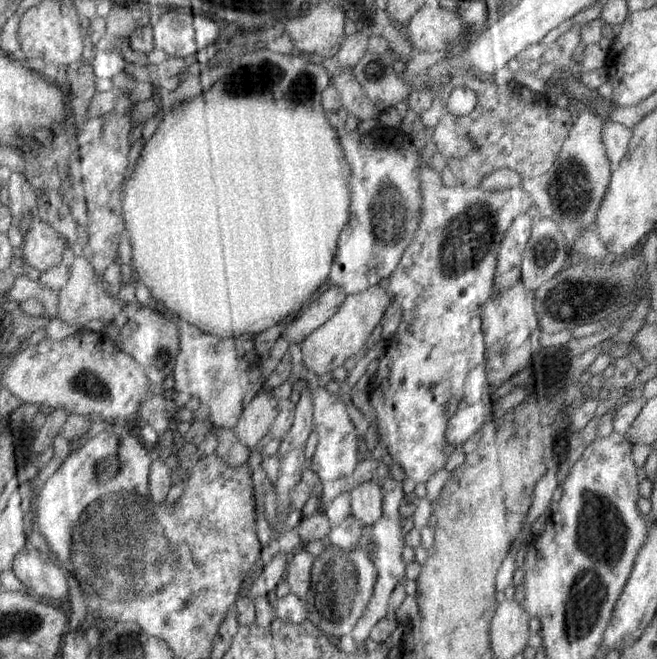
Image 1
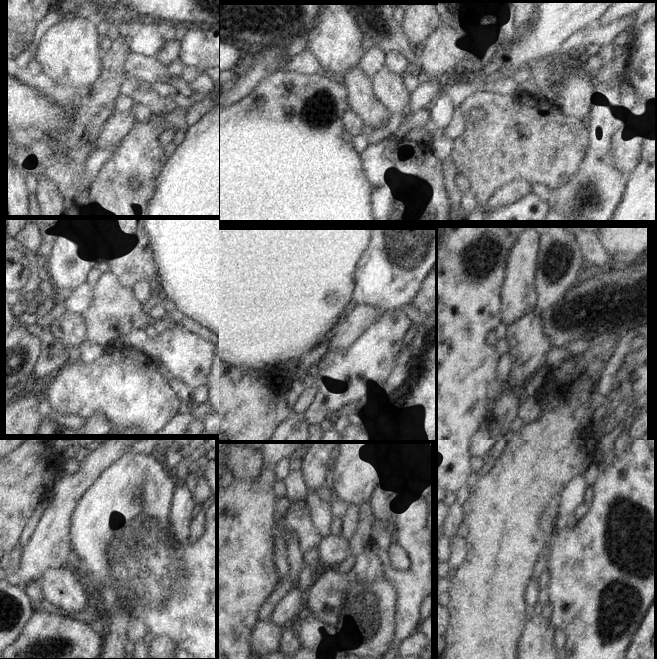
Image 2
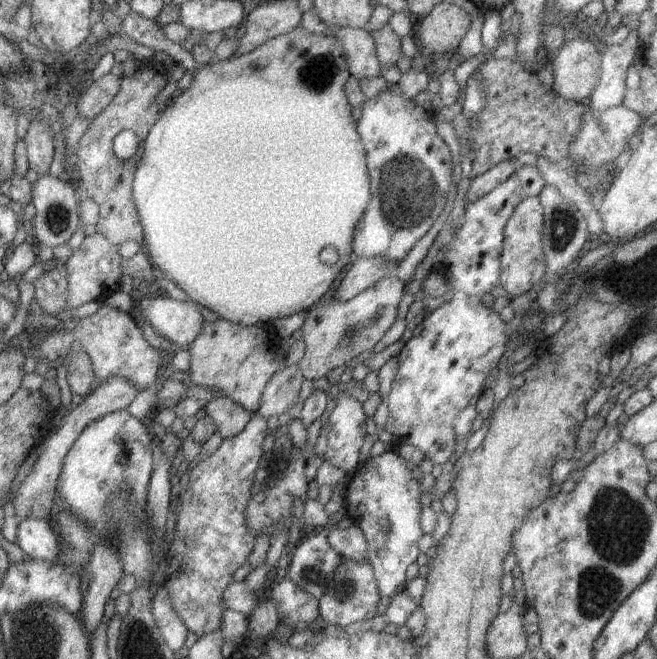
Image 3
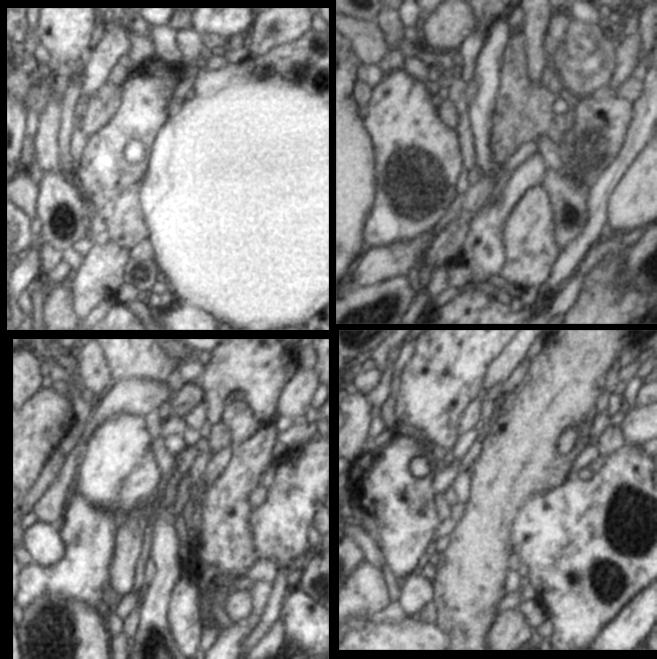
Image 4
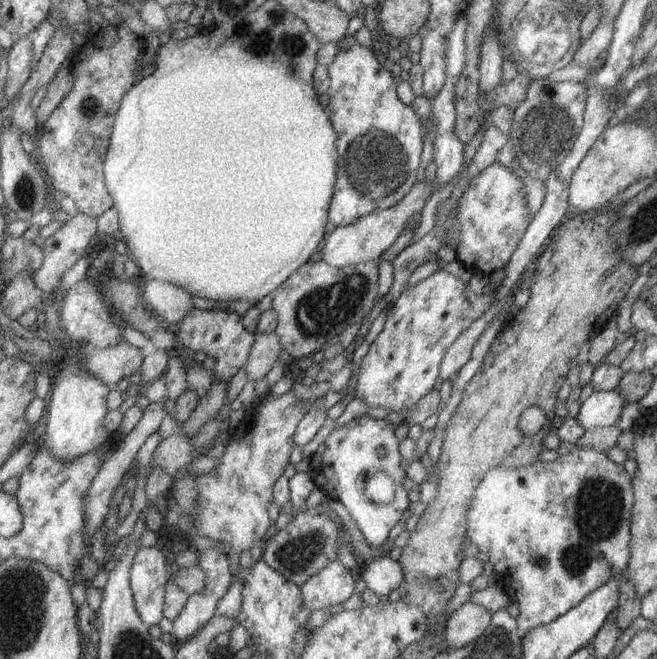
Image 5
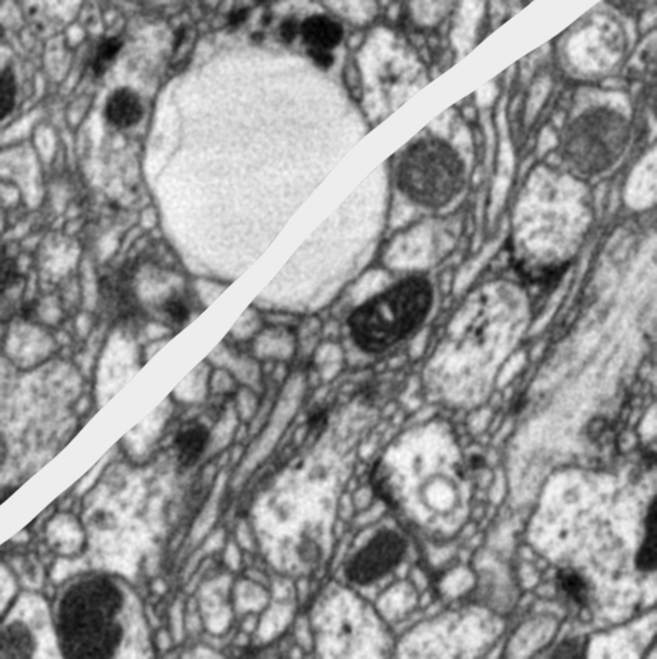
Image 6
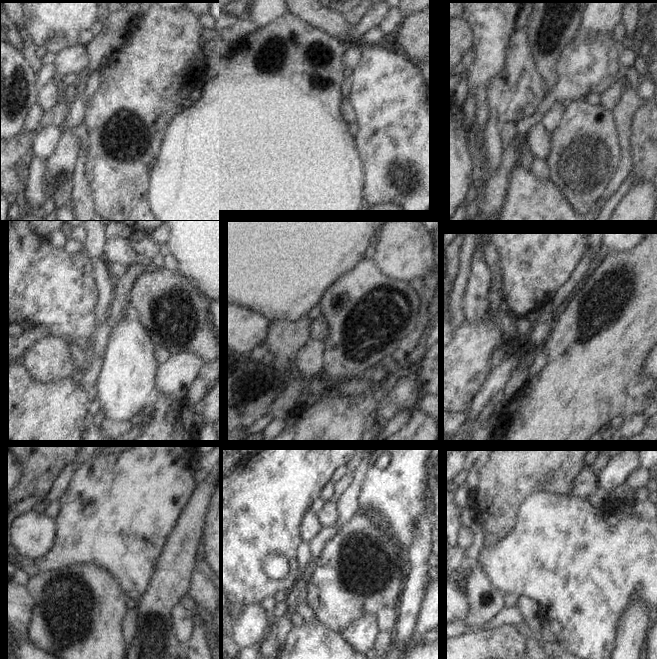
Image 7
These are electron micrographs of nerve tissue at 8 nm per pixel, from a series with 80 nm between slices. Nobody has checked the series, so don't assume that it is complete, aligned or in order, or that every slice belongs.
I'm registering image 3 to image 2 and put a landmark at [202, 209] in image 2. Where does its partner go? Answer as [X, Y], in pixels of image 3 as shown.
[190, 176]

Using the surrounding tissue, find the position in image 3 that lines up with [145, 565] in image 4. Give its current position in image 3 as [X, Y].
[132, 556]

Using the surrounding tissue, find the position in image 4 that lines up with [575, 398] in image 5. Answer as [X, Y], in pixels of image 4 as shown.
[613, 415]

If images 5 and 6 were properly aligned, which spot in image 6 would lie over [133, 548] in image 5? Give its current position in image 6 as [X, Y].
[201, 567]

